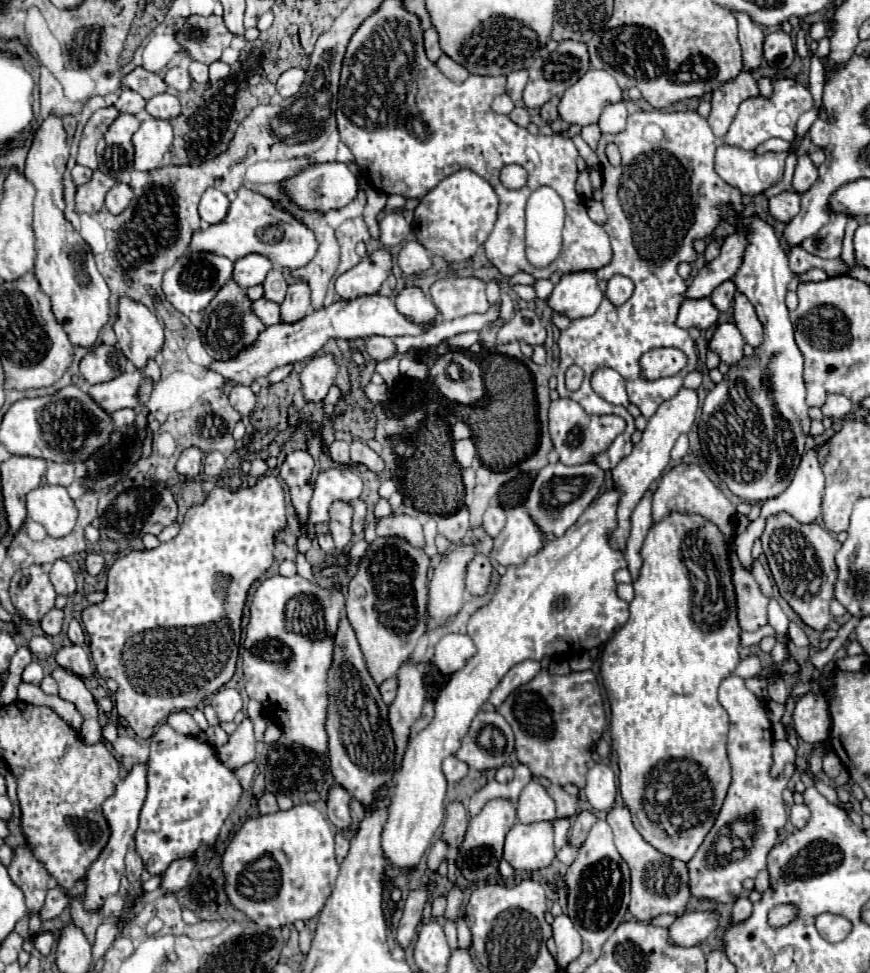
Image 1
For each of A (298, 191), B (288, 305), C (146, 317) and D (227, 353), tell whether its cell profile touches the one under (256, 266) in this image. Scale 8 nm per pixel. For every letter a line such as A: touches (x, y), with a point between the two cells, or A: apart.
A: apart
B: apart
C: apart
D: touches (238, 283)

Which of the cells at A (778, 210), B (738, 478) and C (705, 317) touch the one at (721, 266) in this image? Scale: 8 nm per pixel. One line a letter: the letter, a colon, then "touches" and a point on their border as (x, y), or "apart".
A: apart
B: touches (744, 251)
C: touches (696, 298)

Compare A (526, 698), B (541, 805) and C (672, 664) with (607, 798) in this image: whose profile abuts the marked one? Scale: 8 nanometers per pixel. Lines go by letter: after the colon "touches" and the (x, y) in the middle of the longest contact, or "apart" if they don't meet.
A: touches (585, 777)
B: apart
C: touches (616, 783)

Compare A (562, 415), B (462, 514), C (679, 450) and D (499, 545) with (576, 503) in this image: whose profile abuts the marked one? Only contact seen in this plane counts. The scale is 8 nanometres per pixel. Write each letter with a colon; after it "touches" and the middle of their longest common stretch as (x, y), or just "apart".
A: touches (575, 465)
B: apart
C: apart
D: touches (532, 520)

